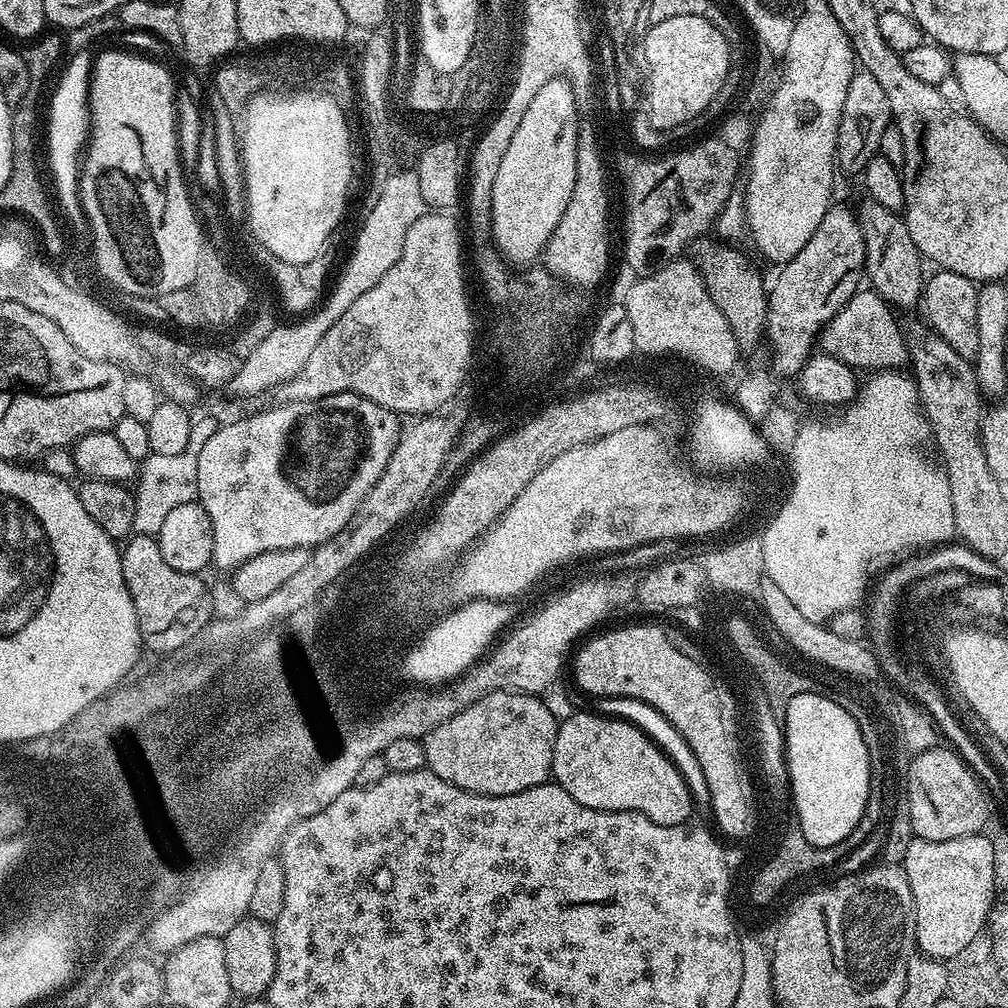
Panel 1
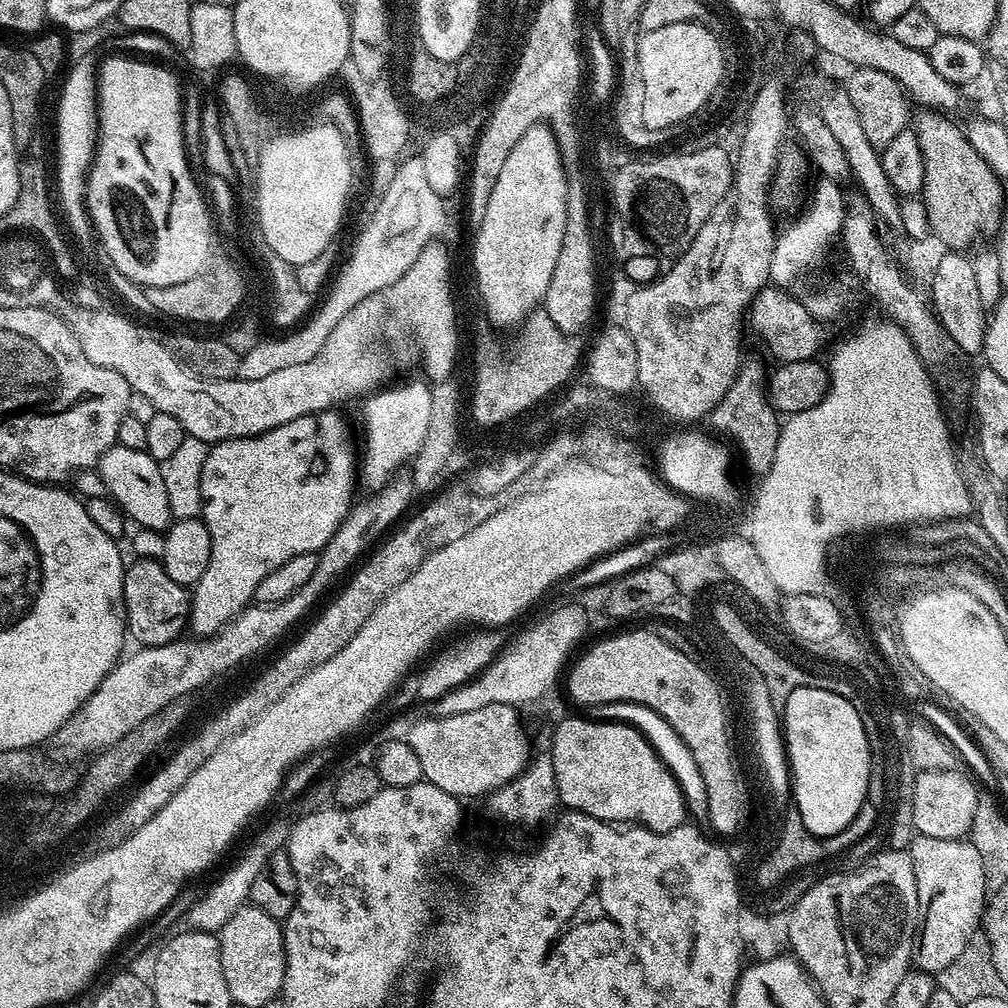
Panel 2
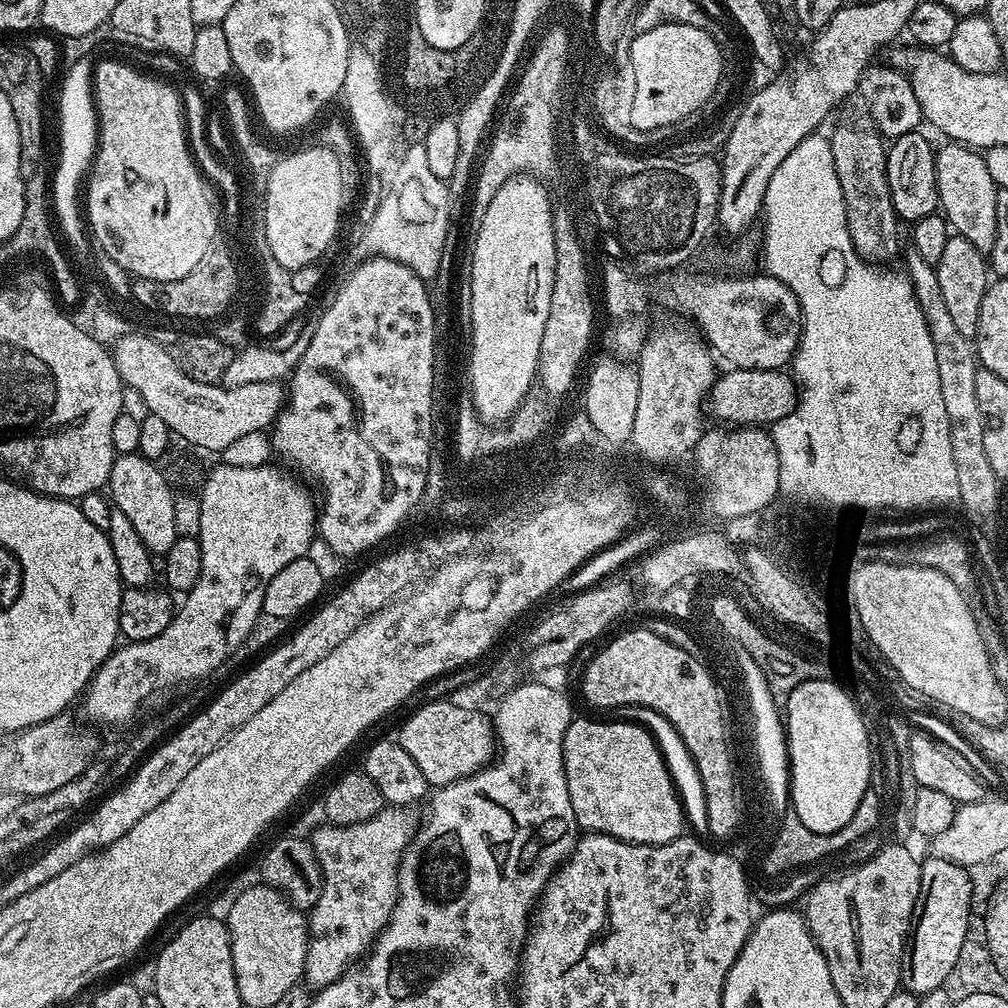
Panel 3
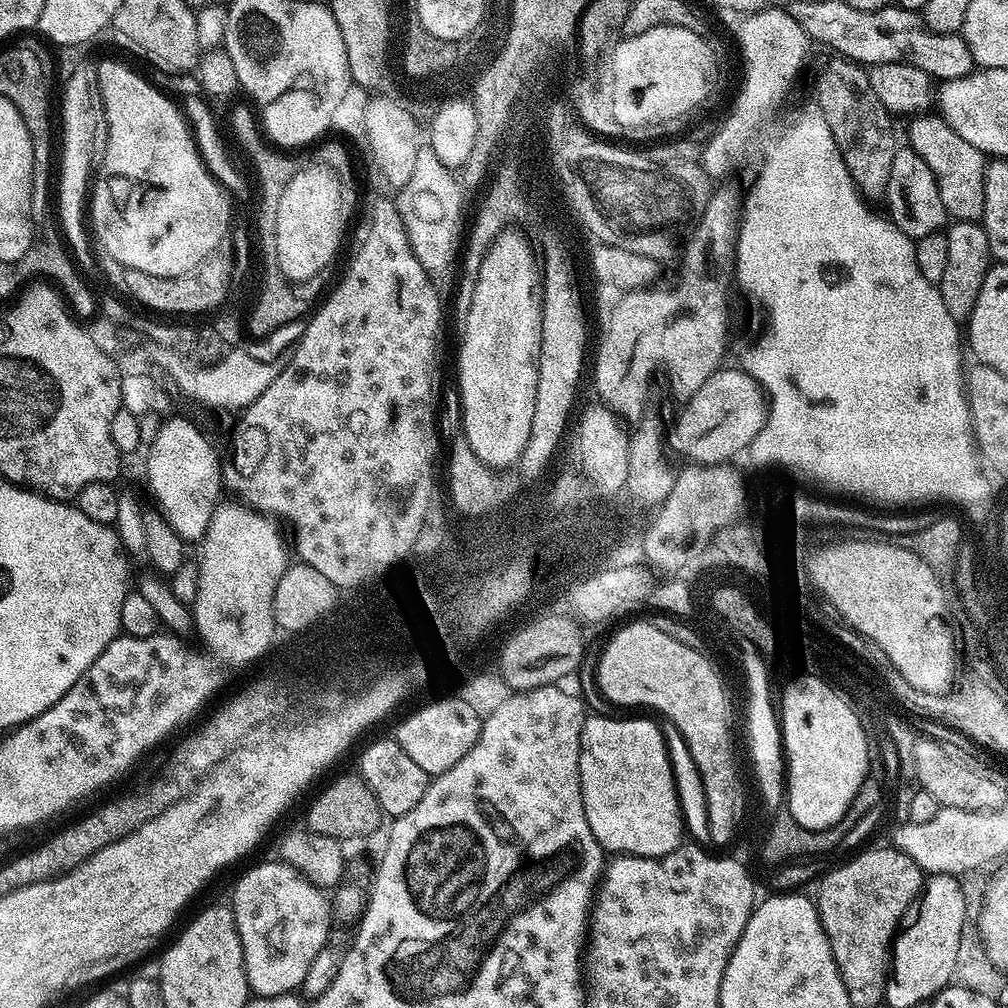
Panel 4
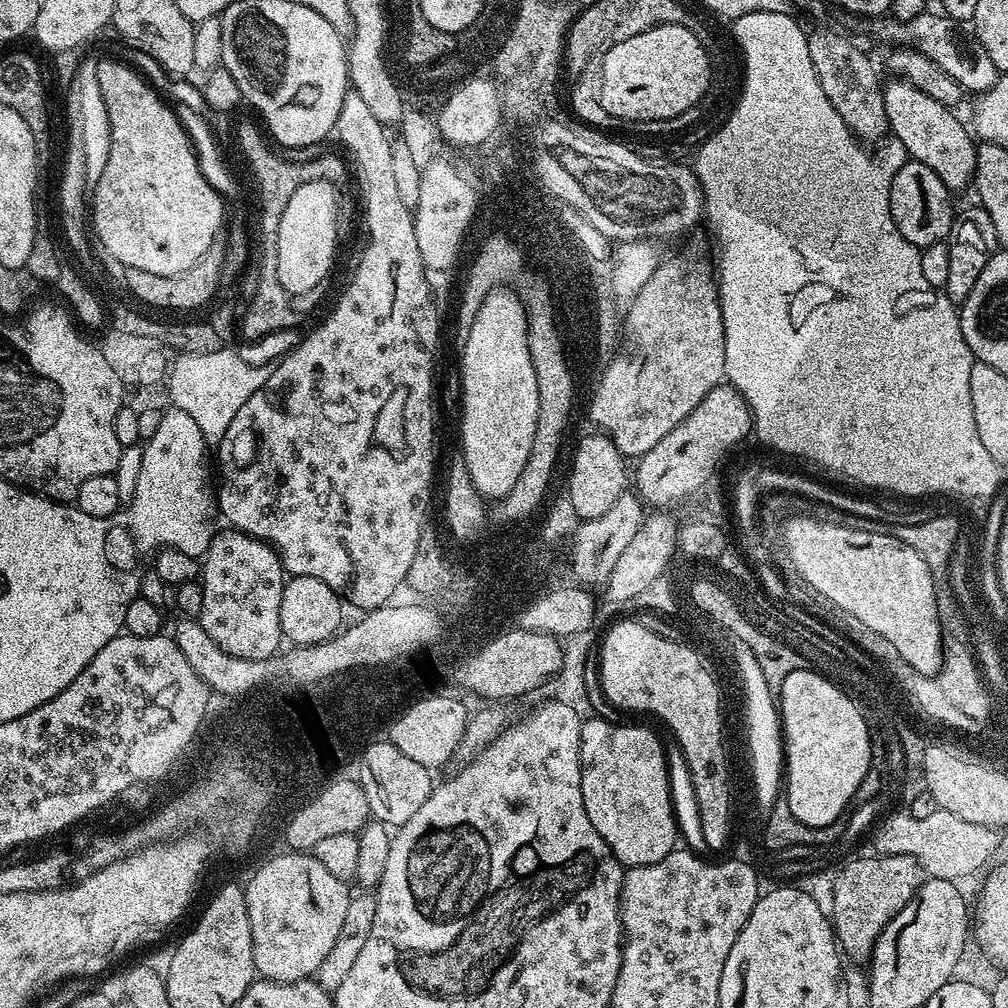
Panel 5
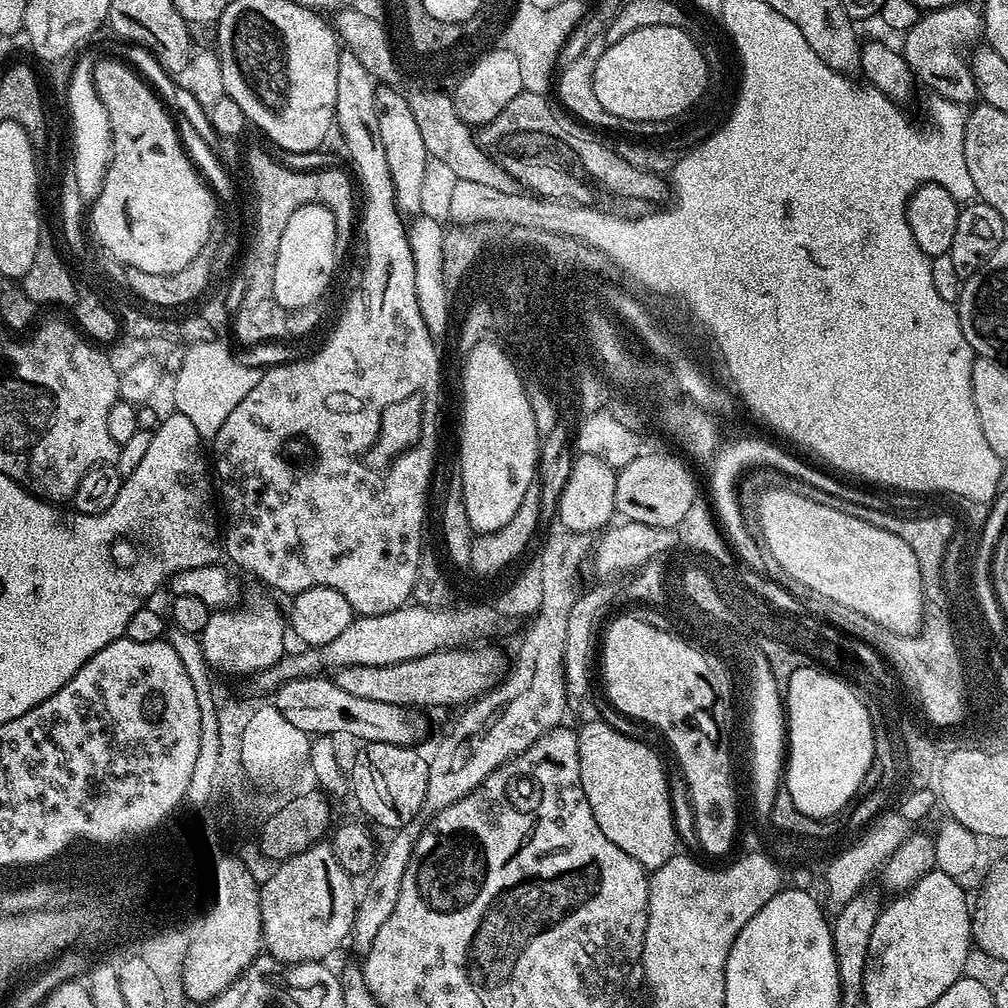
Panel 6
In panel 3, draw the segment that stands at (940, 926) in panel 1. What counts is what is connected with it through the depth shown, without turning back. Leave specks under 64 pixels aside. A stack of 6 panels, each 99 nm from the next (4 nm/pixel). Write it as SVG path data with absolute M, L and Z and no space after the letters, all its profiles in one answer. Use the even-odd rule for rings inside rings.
M929 855L920 865L920 897L916 903L912 931L908 943L904 945L904 958L900 961L900 982L905 992L912 992L917 998L925 996L930 990L944 986L954 962L958 962L956 953L964 935L964 917L967 912L968 899L974 895L972 880L968 877L969 869L940 856Z

